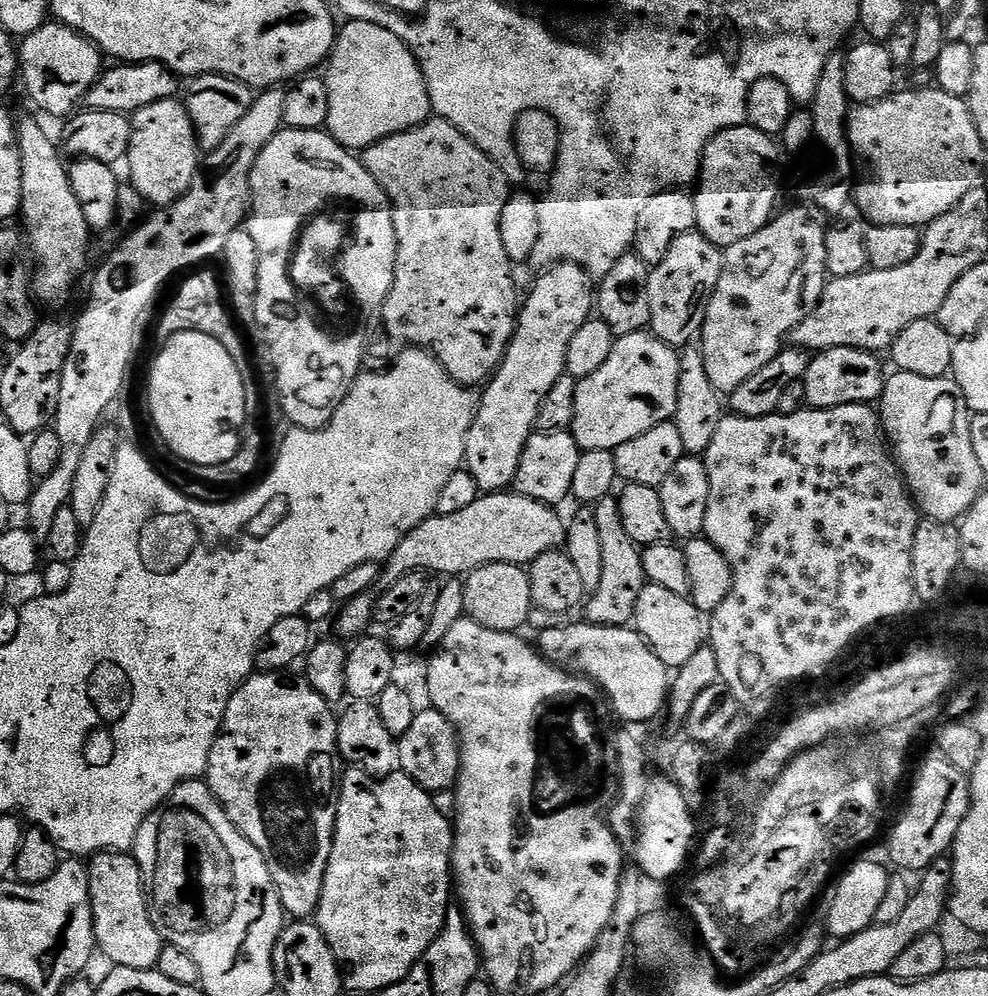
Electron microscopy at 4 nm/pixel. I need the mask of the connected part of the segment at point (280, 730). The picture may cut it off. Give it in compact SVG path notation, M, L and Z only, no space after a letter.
M257 671L249 676L244 681L244 685L230 698L230 706L226 706L226 714L220 727L220 733L217 734L214 746L210 750L206 783L208 789L215 794L216 801L220 803L222 810L226 810L230 822L234 822L236 829L262 854L262 858L272 875L274 886L278 890L278 898L282 902L285 913L297 921L304 922L315 917L316 907L320 905L322 882L326 878L326 866L330 862L330 850L336 833L336 815L340 801L338 772L336 776L336 764L338 765L336 722L338 716L333 705L327 704L322 698L322 694L318 694L308 685L307 679L301 678L299 675L297 675L298 677L292 675L288 672Z

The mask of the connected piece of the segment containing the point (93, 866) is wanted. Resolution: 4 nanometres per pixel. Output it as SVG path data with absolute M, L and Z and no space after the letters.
M97 852L87 861L87 866L99 955L104 955L109 965L117 968L133 968L143 972L155 969L166 945L148 912L144 876L136 864L135 855L128 852Z

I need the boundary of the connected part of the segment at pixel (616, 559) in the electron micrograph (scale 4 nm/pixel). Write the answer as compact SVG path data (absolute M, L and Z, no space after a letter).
M615 495L606 497L594 505L598 534L602 537L602 578L598 582L598 590L594 590L587 597L587 623L601 624L611 628L622 628L633 623L638 596L642 594L646 583L642 570L642 548L626 534L626 526L622 526L620 502Z

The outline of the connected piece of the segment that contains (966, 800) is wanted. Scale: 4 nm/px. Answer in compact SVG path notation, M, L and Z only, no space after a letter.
M935 759L921 766L916 785L912 788L912 797L888 840L888 856L896 868L923 873L935 860L941 859L951 849L972 804L969 773L950 766L946 759Z

